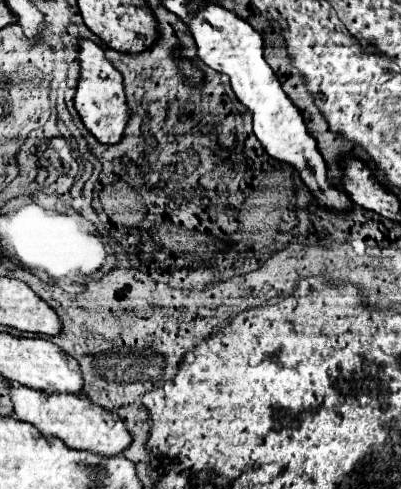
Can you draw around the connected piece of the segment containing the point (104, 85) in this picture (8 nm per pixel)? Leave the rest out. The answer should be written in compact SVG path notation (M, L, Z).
M81 40L79 42L79 64L81 64L81 80L77 84L77 96L75 96L75 108L85 124L85 128L101 142L101 144L117 144L123 138L127 120L131 116L131 110L127 106L125 88L123 88L123 76L121 72L105 58L103 46Z

